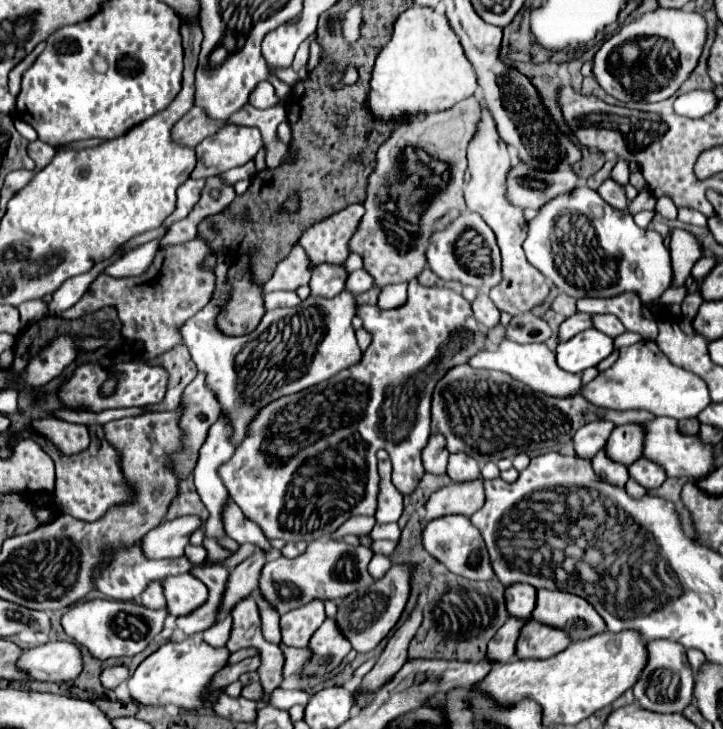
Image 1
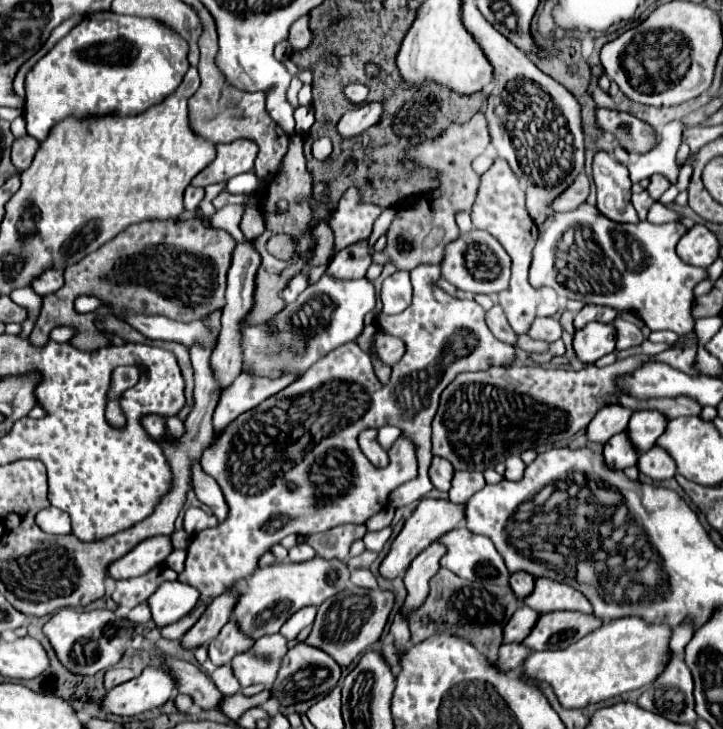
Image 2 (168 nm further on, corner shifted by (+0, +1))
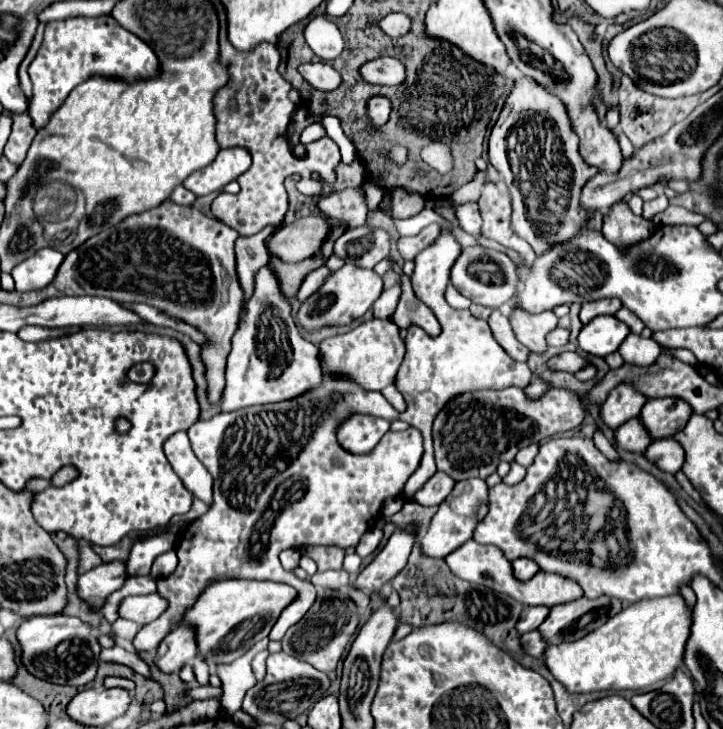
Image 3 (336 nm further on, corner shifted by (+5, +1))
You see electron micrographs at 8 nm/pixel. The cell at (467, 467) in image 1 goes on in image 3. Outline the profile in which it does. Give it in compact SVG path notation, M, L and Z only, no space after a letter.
M468 479L468 481L456 483L456 487L448 495L448 499L444 499L438 513L432 517L432 523L422 539L424 553L432 555L432 557L446 557L448 553L452 553L454 549L464 545L468 539L472 539L472 533L474 533L476 525L482 521L486 511L488 511L488 485L486 485L486 481Z

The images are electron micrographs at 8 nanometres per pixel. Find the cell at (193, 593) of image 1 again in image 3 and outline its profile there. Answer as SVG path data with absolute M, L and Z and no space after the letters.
M156 593L144 595L144 597L128 597L128 599L120 601L118 615L122 619L138 617L132 621L138 625L144 625L144 623L150 623L152 619L156 619L164 611L164 607L166 607L164 599L160 599Z

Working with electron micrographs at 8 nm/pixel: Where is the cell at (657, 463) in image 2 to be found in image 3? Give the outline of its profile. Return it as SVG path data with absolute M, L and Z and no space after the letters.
M666 437L666 439L656 439L648 451L644 453L648 461L656 463L662 471L668 471L668 473L676 473L682 469L684 465L684 449L682 445L672 439L672 437Z

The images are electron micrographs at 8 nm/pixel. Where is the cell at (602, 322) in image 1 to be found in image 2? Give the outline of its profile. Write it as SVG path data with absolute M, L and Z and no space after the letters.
M617 317L613 323L611 323L617 331L617 349L629 349L629 347L635 347L643 341L643 335L641 335L641 329L621 317Z

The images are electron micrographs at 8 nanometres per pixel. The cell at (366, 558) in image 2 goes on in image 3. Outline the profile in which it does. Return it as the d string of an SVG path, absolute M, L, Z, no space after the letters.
M324 571L324 573L314 573L310 577L312 585L314 587L320 587L320 589L340 589L340 587L346 587L350 583L346 571Z

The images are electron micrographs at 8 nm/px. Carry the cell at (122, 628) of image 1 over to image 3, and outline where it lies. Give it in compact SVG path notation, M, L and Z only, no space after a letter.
M42 615L24 619L16 629L16 639L22 649L20 661L34 677L46 679L56 685L74 685L74 687L84 687L96 677L100 645L92 635L92 627L76 617Z

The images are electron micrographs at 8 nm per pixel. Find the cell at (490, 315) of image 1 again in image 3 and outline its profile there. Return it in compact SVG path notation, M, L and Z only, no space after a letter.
M492 311L488 323L490 323L490 329L494 333L494 339L502 345L502 349L514 361L526 361L528 359L530 351L516 339L516 335L512 331L512 325L510 325L510 319L502 311Z

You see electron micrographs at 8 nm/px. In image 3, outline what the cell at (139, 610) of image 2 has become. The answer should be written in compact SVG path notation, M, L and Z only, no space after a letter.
M118 619L114 625L112 625L112 637L116 641L116 645L130 645L132 639L136 637L138 633L138 625L128 621L128 619Z

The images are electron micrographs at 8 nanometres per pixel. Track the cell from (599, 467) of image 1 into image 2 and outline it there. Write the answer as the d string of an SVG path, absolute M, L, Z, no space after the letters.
M627 431L613 435L605 445L603 445L603 457L605 457L605 465L611 469L627 469L633 467L637 463L637 451L633 449L633 445L629 443Z

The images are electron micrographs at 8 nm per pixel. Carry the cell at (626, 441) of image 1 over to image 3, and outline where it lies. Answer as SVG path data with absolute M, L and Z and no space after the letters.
M660 397L646 401L640 419L644 419L644 425L648 427L652 439L664 439L684 429L692 413L692 407L684 399Z

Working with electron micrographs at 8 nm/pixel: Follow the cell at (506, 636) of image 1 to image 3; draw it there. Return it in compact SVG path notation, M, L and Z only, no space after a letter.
M524 607L516 629L520 633L528 633L528 631L538 629L540 623L544 623L544 619L548 617L548 611L550 611L548 607Z

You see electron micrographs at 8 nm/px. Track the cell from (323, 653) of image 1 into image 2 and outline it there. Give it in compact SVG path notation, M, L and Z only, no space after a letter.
M299 641L293 649L289 649L287 657L283 659L283 667L281 667L277 683L273 683L271 691L273 691L273 697L277 697L281 701L281 705L287 707L297 701L307 701L317 695L329 693L337 685L339 677L341 677L341 667L329 653L321 651L319 647L307 645L305 641Z

